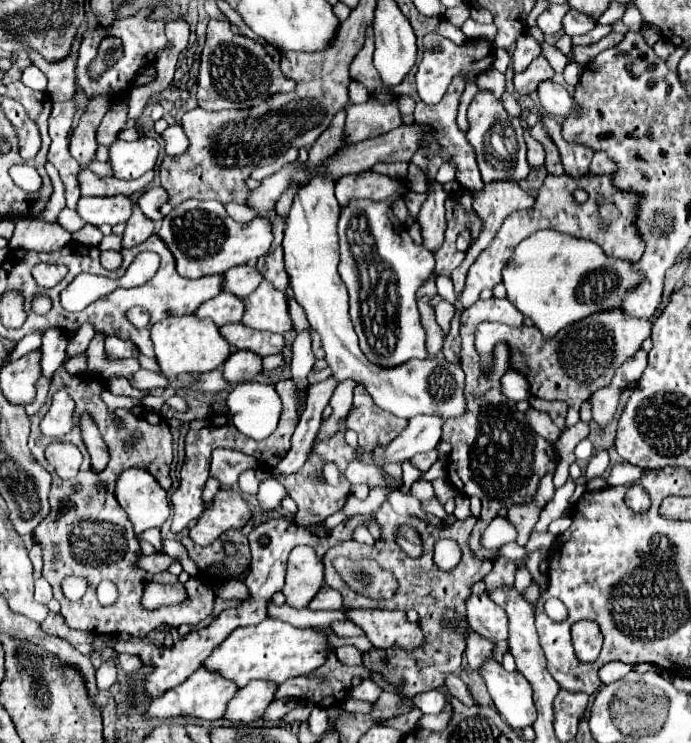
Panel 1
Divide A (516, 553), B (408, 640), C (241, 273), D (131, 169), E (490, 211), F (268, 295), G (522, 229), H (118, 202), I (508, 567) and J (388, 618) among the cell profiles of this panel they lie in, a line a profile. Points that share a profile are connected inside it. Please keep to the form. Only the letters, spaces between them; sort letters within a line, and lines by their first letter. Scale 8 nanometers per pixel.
A
B J
C
D
E
F
G
H
I

